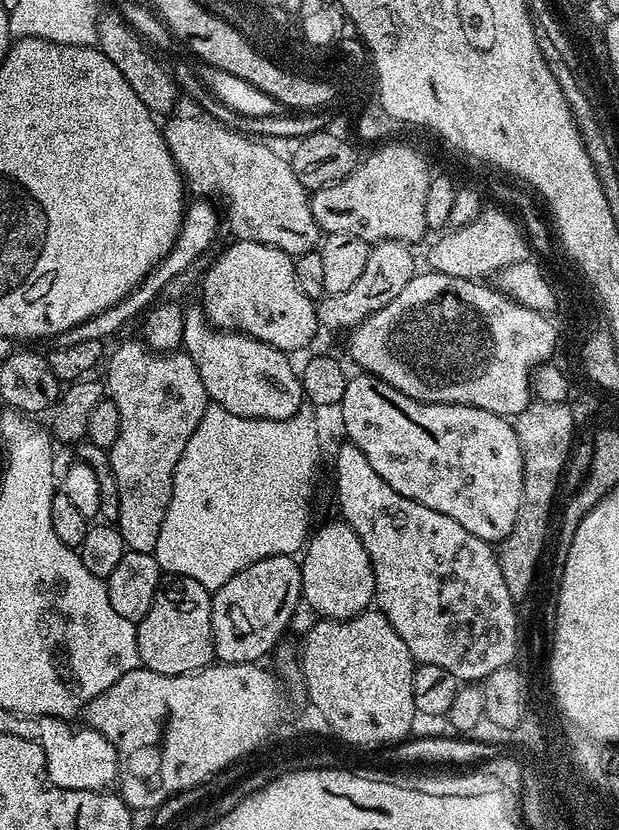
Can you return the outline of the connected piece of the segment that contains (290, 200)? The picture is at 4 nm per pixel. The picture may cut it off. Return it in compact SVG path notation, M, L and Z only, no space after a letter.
M175 116L162 128L172 161L179 168L187 191L193 197L208 198L212 196L211 192L221 192L224 195L224 204L228 207L226 228L233 232L236 240L253 240L259 244L274 246L293 258L313 251L321 243L322 233L318 222L314 222L310 192L294 174L292 161L287 155L279 156L274 149L259 144L259 139L249 138L236 128L235 132L216 120L207 120L204 116Z

